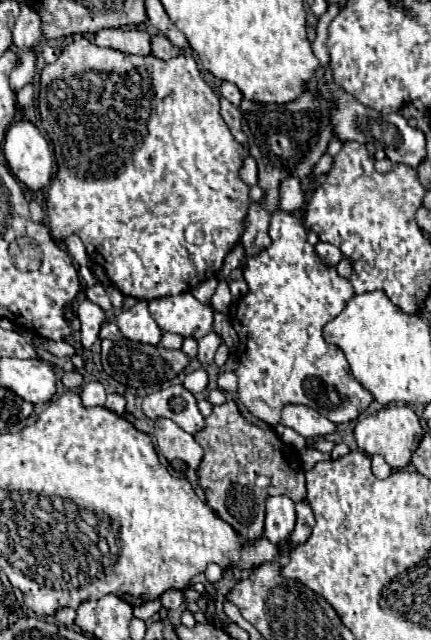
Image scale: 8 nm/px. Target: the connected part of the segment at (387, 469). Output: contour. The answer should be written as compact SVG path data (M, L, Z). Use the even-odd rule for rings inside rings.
M373 456L371 460L373 460L373 474L375 474L377 478L387 478L387 476L393 472L393 468L385 462L383 456Z

